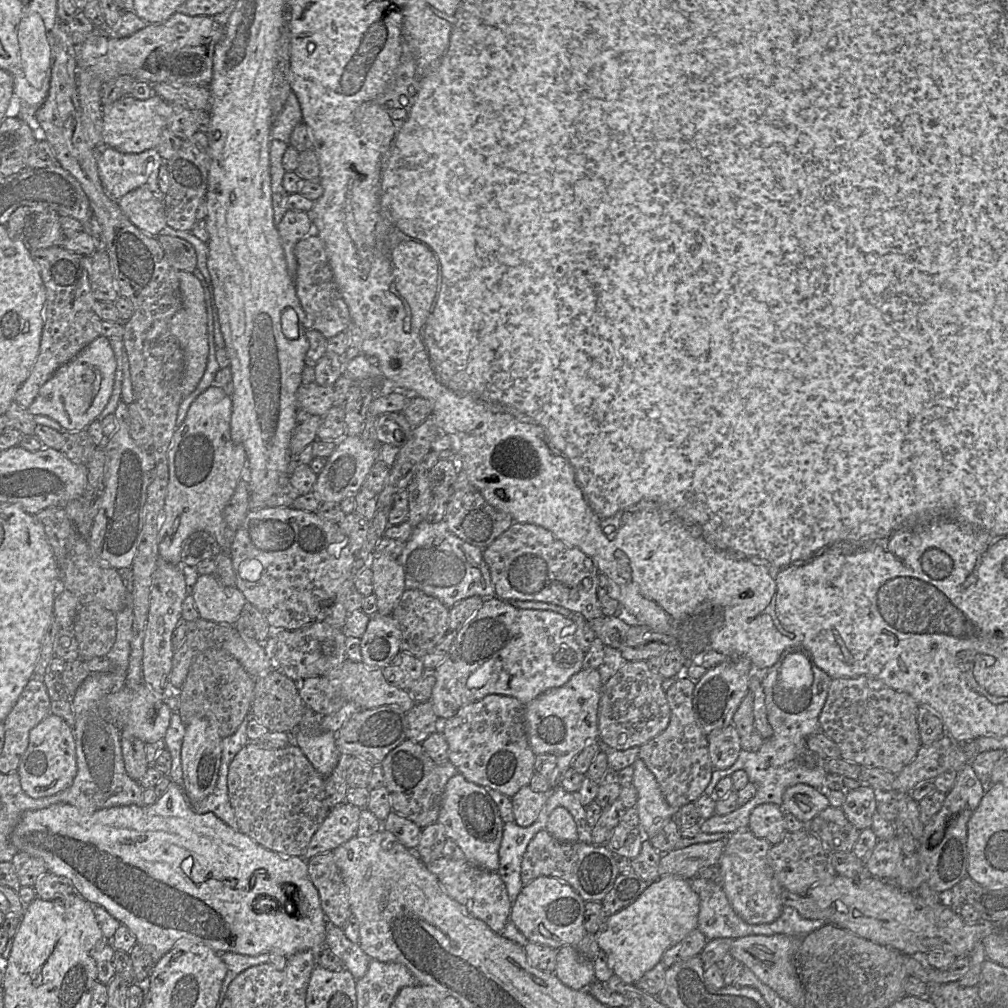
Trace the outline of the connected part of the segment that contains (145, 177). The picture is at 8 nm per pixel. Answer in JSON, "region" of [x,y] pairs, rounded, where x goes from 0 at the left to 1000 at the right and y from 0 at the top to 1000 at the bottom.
{"region":[[[103,145],[99,151],[95,151],[95,162],[101,184],[111,197],[118,199],[128,190],[138,186],[146,186],[158,198],[163,200],[165,192],[163,193],[159,188],[157,175],[159,166],[165,161],[155,147],[129,153]]]}

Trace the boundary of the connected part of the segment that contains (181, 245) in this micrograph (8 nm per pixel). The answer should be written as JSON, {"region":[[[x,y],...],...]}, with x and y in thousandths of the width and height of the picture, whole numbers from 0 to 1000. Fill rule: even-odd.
{"region":[[[159,232],[156,234],[168,262],[177,270],[191,271],[195,266],[192,245],[178,235]]]}

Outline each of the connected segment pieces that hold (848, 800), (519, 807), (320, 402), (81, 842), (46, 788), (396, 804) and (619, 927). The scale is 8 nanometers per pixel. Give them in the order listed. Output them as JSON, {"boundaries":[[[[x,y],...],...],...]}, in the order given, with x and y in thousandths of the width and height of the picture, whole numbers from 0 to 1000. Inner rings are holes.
{"boundaries":[[[[854,779],[851,783],[839,787],[834,803],[842,815],[852,824],[864,821],[872,789],[862,779]]],[[[525,779],[519,780],[507,791],[511,815],[517,820],[528,818],[535,811],[544,788],[529,785]]],[[[314,380],[299,381],[295,388],[297,407],[321,414],[331,403],[331,383],[321,384]]],[[[171,775],[163,789],[148,800],[130,798],[98,803],[90,808],[83,808],[72,799],[58,797],[43,803],[26,805],[21,809],[19,815],[14,820],[10,828],[10,834],[18,845],[25,845],[43,852],[49,865],[68,872],[74,884],[80,890],[91,898],[102,900],[111,910],[125,919],[134,929],[136,936],[141,938],[150,947],[153,956],[175,936],[181,933],[201,936],[216,946],[232,944],[246,948],[274,945],[287,949],[303,942],[316,943],[323,938],[324,911],[318,900],[316,885],[307,870],[306,854],[300,850],[279,848],[264,842],[246,828],[223,817],[211,806],[195,807],[183,785]],[[286,880],[292,881],[290,897],[294,904],[289,907],[283,903],[287,895]]],[[[47,709],[31,723],[28,740],[16,765],[23,785],[32,792],[51,790],[69,781],[76,767],[72,723],[61,711]]],[[[403,733],[384,748],[378,762],[390,806],[408,813],[418,822],[435,815],[442,777],[454,767],[446,755],[433,758],[418,738]]],[[[656,869],[643,876],[642,881],[623,899],[601,911],[598,920],[591,927],[595,942],[602,947],[603,959],[617,973],[630,976],[642,963],[653,956],[659,944],[678,933],[691,921],[693,889],[687,882],[685,873],[672,869]]]]}

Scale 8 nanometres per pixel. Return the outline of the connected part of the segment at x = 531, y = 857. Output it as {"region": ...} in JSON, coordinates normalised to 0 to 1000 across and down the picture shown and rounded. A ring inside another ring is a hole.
{"region":[[[543,823],[535,824],[523,839],[517,858],[519,879],[537,869],[551,870],[564,877],[580,895],[596,895],[614,868],[612,849],[599,837],[557,835]]]}

